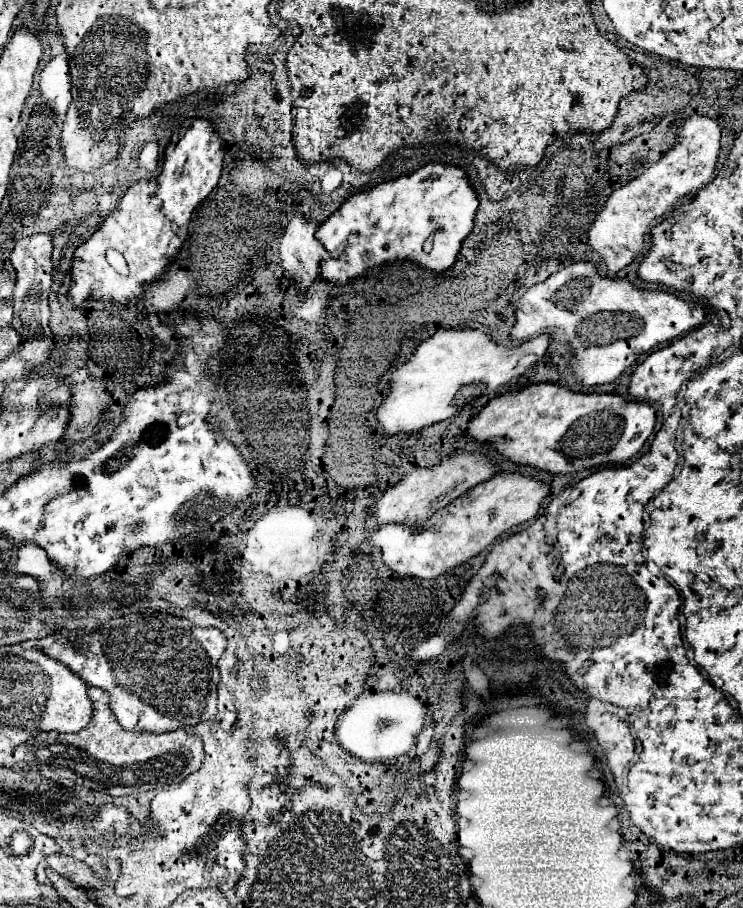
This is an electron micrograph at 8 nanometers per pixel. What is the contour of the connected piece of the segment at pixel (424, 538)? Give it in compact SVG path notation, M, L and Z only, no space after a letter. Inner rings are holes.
M494 474L486 484L478 484L448 504L444 510L436 512L424 528L412 530L404 528L404 524L388 524L372 532L366 542L382 552L382 562L392 572L400 576L432 580L478 556L486 546L494 544L494 540L508 534L516 526L534 520L546 496L548 484L528 478L526 474Z

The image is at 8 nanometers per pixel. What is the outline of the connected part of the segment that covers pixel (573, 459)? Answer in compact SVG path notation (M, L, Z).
M532 384L520 392L498 396L490 400L478 414L474 414L466 426L466 436L480 444L488 444L506 460L522 466L532 466L550 474L576 474L590 468L600 468L606 464L626 464L636 456L648 436L654 432L656 416L648 404L622 400L616 394L580 394L570 392L558 384Z

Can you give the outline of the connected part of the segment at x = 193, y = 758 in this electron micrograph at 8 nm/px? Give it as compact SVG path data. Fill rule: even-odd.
M88 688L92 700L92 718L86 728L72 734L42 732L40 736L16 746L14 760L26 762L54 782L68 780L74 786L106 792L110 796L128 796L148 792L166 782L180 782L196 772L204 760L202 740L190 732L130 732L124 730L108 708L108 696L100 688Z

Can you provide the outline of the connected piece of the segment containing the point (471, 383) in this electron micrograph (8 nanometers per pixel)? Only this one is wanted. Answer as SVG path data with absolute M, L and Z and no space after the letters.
M438 330L424 340L390 378L390 390L376 408L376 420L388 436L414 434L456 416L464 404L494 392L536 364L550 344L550 336L536 336L518 348L494 344L478 330Z

